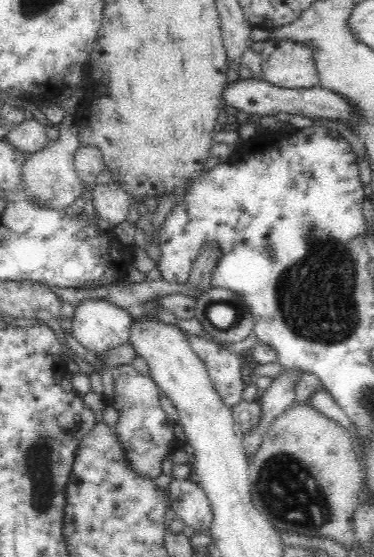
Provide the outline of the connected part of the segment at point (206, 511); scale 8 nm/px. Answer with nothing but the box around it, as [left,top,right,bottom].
[167,478,211,532]

